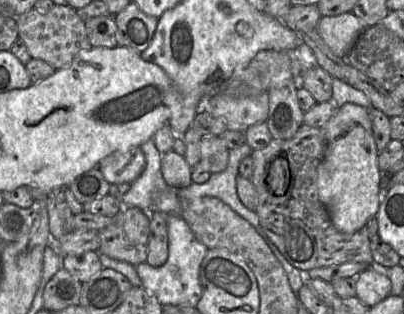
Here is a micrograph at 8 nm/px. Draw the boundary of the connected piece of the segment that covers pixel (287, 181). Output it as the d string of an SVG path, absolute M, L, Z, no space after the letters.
M302 125L293 138L272 138L264 148L253 150L253 175L250 181L258 195L255 213L264 232L280 253L301 271L308 272L345 262L371 266L374 262L366 226L352 234L340 232L319 200L317 169L324 158L326 146L323 128Z

